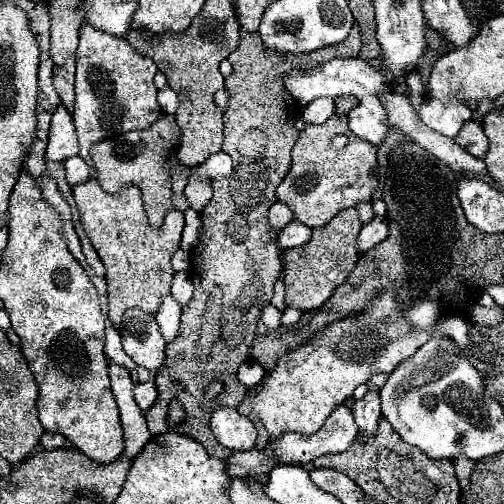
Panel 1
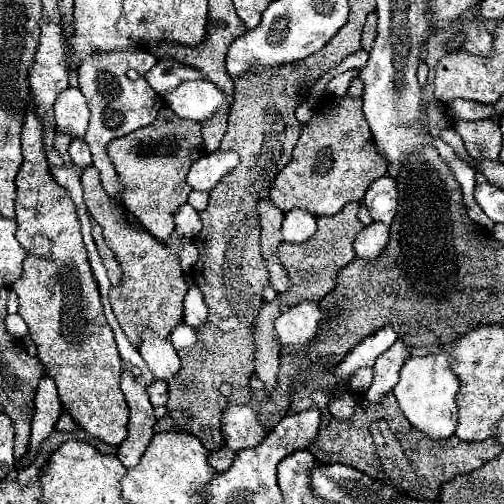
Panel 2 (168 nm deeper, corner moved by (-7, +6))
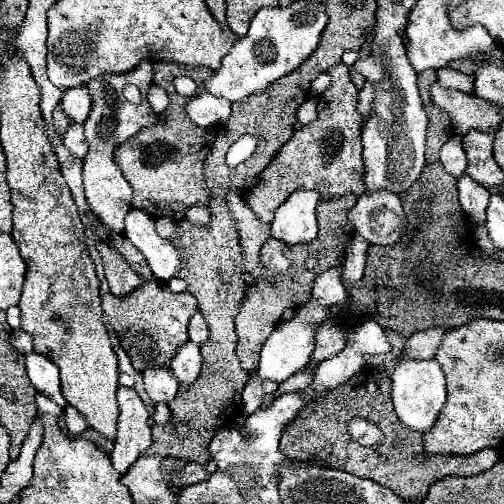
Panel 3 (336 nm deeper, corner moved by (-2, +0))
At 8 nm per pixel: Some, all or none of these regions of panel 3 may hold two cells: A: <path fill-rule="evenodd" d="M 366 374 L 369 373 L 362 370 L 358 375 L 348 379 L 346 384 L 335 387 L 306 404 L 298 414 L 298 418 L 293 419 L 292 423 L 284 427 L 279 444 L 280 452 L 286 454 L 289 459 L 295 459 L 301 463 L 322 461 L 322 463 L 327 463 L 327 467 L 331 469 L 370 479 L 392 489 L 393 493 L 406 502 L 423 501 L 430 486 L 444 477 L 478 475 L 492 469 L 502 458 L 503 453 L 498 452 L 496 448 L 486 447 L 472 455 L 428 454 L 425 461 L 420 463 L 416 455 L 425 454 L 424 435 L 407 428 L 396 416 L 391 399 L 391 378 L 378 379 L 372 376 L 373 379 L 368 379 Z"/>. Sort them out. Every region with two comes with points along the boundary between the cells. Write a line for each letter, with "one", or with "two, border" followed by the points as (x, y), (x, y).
A: one

